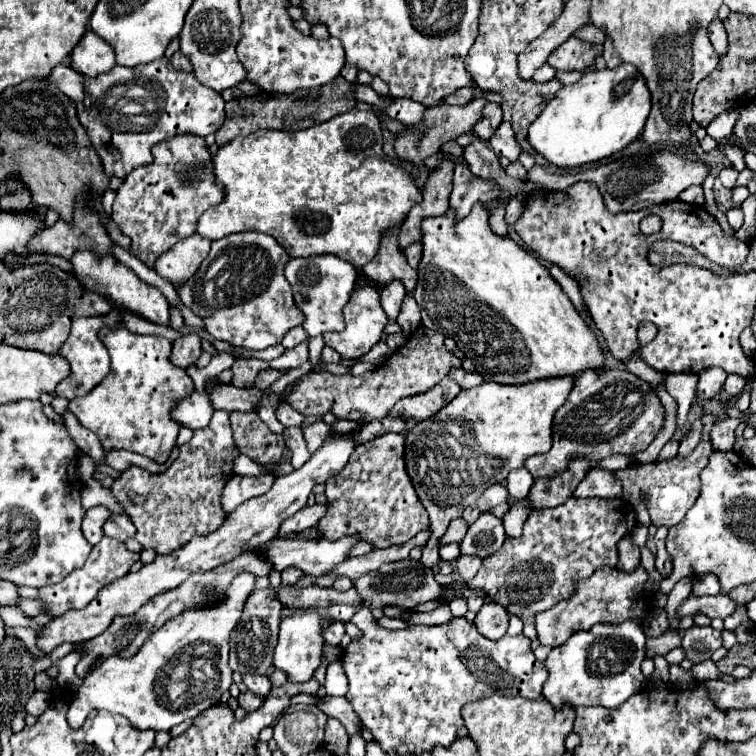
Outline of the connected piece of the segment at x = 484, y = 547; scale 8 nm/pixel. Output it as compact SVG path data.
M482 513L470 527L466 537L460 543L462 555L476 555L476 557L488 557L498 551L498 547L504 543L504 527L502 519L494 517L492 513Z

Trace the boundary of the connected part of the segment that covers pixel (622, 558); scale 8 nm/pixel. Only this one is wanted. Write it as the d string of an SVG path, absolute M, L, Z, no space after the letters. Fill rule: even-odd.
M630 535L620 539L620 543L618 543L618 565L616 567L620 571L628 573L628 571L634 571L638 567L638 563L640 563L640 549L638 549L638 545L632 543Z

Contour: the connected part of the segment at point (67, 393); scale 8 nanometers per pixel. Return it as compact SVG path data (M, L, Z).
M114 309L110 315L104 317L88 317L88 319L74 319L72 323L72 331L70 337L66 339L66 343L60 347L58 355L64 357L70 363L70 375L66 379L62 379L56 387L56 395L66 397L66 399L74 399L78 395L86 395L88 391L92 391L102 379L104 375L110 371L110 359L108 359L108 351L102 345L102 341L98 339L98 331L100 327L116 327L118 325L118 309Z

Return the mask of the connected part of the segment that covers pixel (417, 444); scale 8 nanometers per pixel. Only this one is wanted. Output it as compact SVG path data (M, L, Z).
M548 379L526 385L482 383L462 391L436 415L406 431L406 473L432 523L430 539L420 559L426 567L440 563L440 537L446 533L450 521L474 505L488 485L504 481L508 473L520 469L528 457L550 451L552 419L556 409L564 405L572 383L574 379Z

